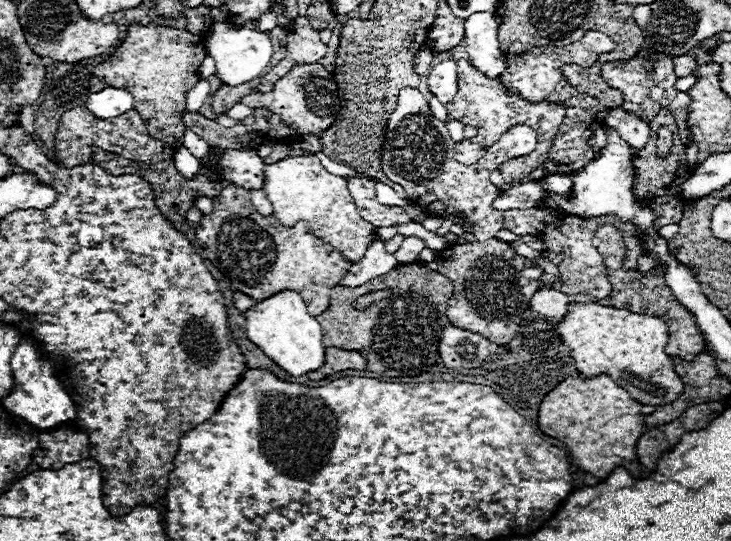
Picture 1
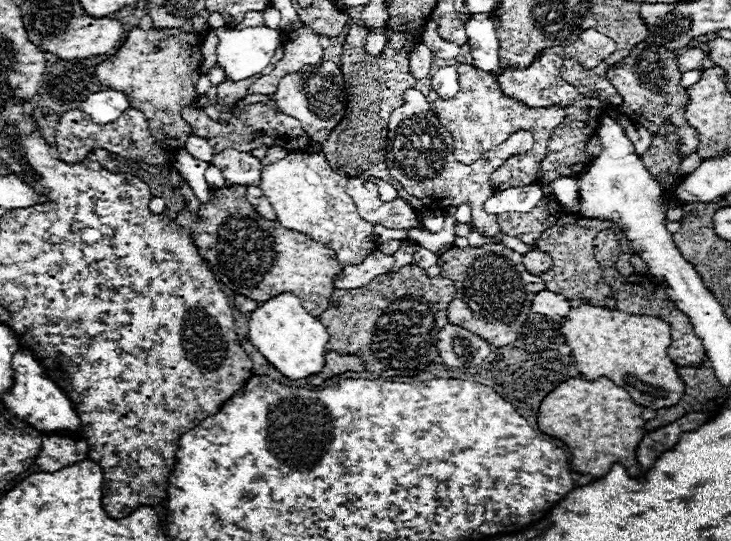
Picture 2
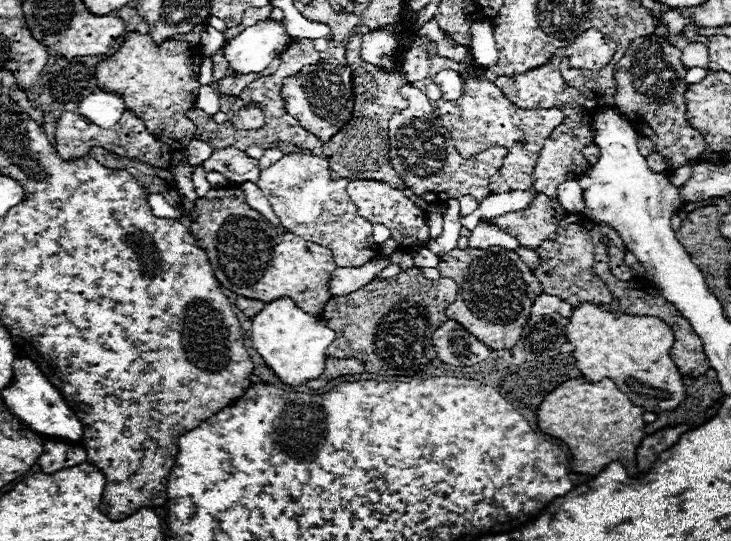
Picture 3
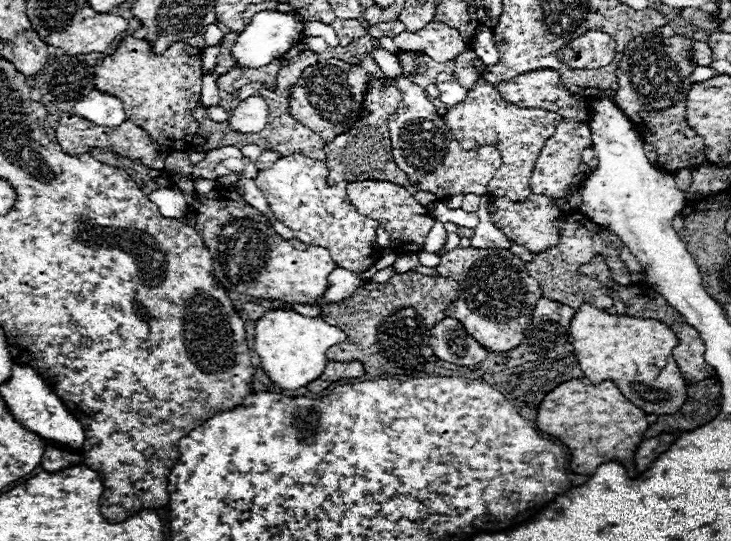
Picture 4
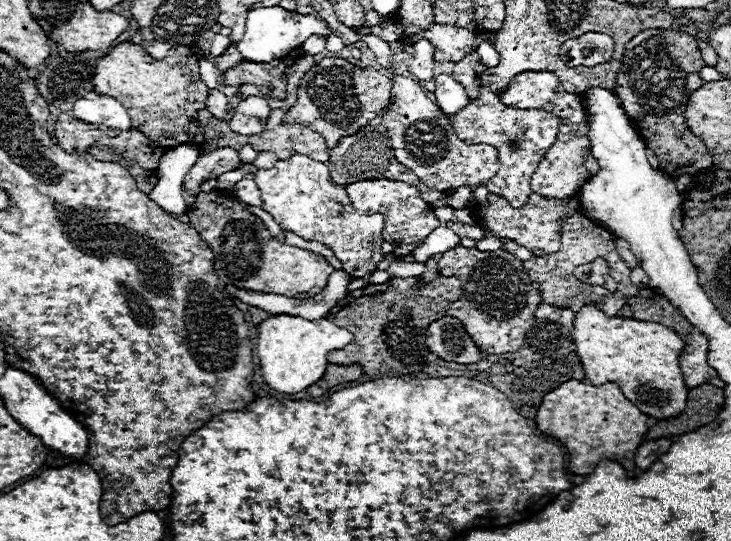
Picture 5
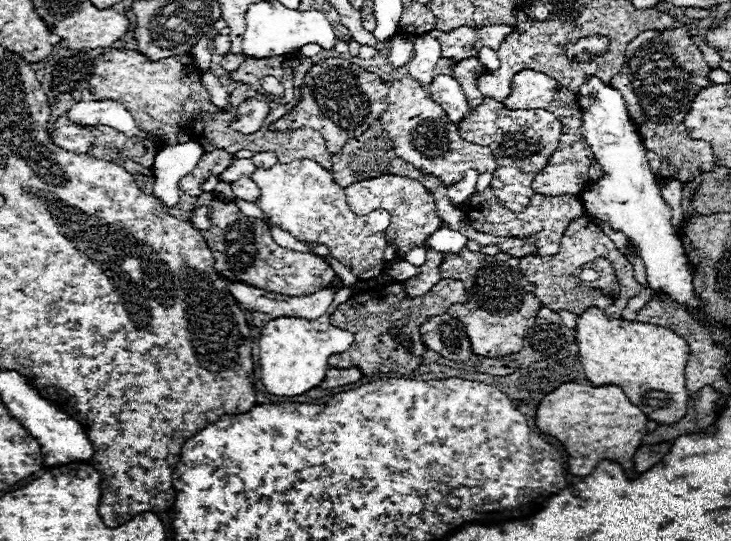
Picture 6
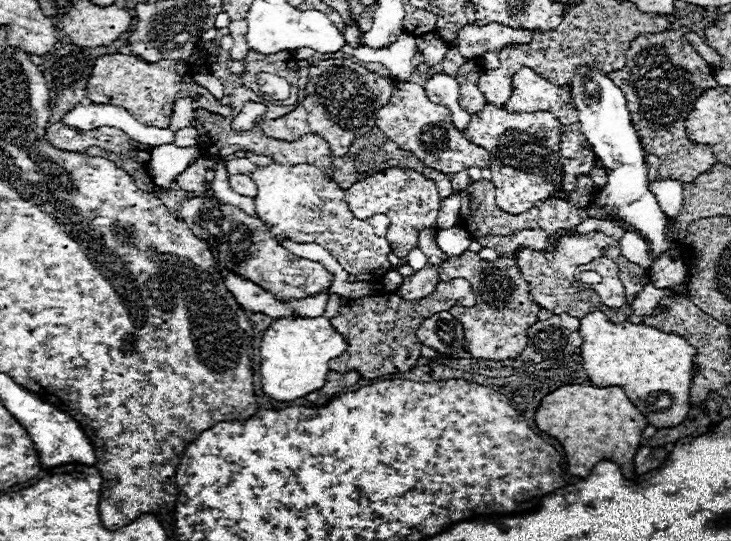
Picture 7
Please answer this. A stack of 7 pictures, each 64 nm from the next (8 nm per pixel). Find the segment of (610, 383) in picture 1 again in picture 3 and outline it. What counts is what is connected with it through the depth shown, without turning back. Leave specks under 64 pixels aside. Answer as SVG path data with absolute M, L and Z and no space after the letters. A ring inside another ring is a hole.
M572 378L552 390L538 408L538 428L560 438L572 450L572 472L596 476L610 462L622 462L628 472L636 472L636 448L644 440L644 408L634 406L630 398L616 388L610 378L596 384ZM590 446L590 448L578 448Z

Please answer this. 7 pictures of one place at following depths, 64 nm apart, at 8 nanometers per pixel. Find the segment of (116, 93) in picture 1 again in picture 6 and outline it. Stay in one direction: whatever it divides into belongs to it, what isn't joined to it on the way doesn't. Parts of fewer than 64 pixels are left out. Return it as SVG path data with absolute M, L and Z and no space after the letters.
M88 100L88 102L76 102L66 118L80 126L110 126L120 130L128 136L144 138L146 132L138 128L134 118L128 114L128 110L114 100Z

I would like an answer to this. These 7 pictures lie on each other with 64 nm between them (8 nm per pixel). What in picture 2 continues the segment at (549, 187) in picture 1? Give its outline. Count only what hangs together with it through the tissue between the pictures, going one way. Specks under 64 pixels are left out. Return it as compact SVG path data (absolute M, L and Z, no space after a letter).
M558 178L552 182L552 192L568 212L578 212L578 184L574 178Z

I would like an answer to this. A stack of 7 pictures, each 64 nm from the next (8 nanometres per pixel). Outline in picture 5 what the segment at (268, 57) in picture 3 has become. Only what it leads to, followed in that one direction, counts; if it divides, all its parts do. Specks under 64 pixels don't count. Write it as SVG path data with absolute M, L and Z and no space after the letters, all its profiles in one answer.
M262 6L262 8L252 8L246 18L246 32L242 40L238 42L238 52L244 56L246 62L270 62L274 58L282 58L284 54L292 52L294 48L302 46L310 36L322 36L324 40L330 34L328 24L322 22L320 16L316 14L296 14L288 12L280 6Z

